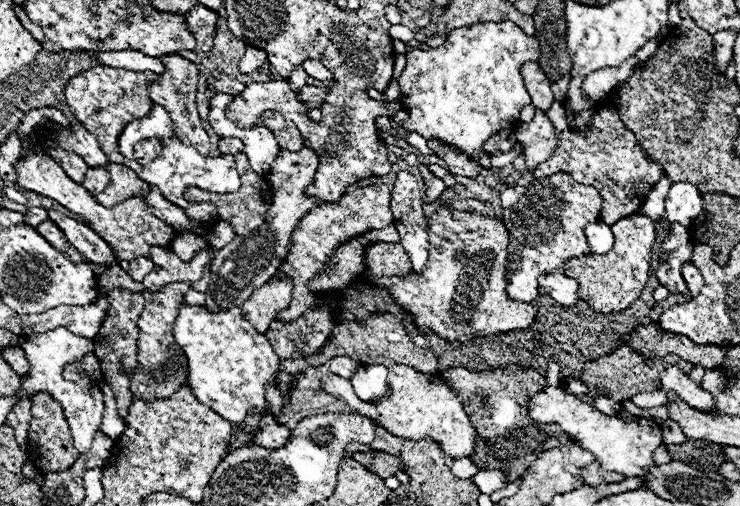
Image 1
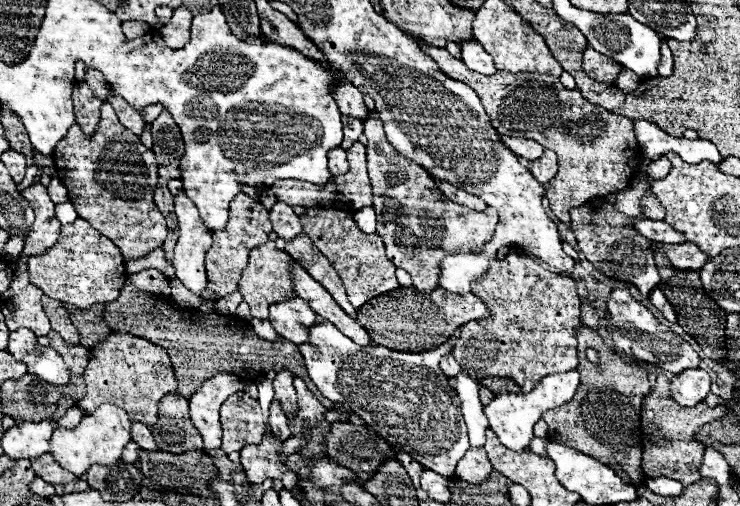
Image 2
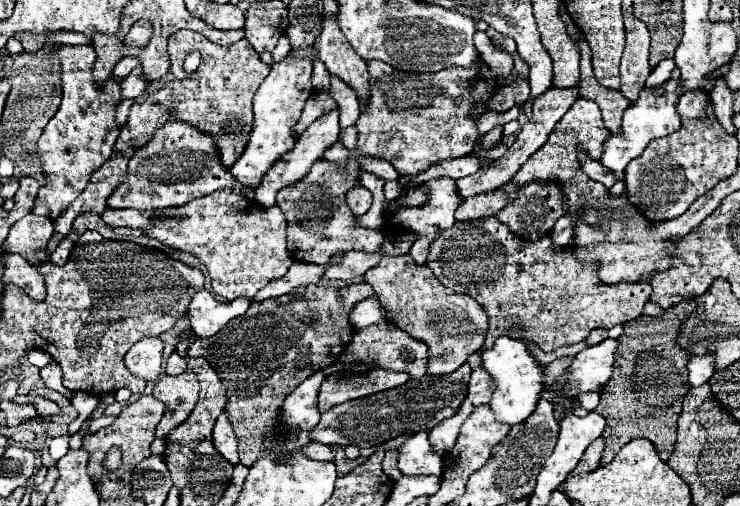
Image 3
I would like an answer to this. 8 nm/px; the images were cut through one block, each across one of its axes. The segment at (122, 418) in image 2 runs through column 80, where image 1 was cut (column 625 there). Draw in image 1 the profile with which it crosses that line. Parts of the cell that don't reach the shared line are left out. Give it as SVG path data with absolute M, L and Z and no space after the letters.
M550 362L546 373L547 384L542 392L534 394L528 402L528 418L540 424L558 424L572 442L580 448L592 452L594 460L600 462L602 470L618 472L624 476L642 476L646 466L652 466L652 454L662 444L662 430L654 420L640 418L636 422L626 422L620 416L608 416L596 410L594 406L578 400L576 396L568 396L559 386L560 366Z

